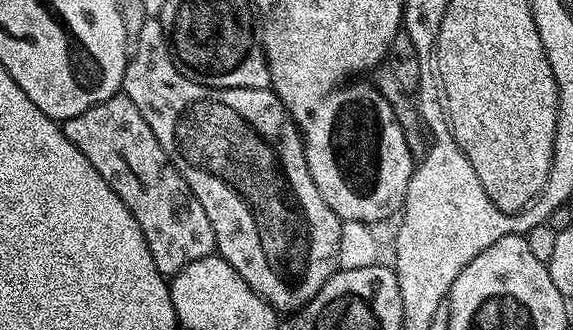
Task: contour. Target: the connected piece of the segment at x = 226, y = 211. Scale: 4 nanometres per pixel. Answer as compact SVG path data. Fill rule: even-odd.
M148 18L141 26L141 34L133 41L133 51L130 53L127 69L123 75L121 92L122 95L130 98L133 106L137 106L137 110L141 110L141 118L145 118L145 122L149 122L149 130L153 130L153 134L157 134L157 142L161 142L165 154L171 159L175 169L183 175L189 190L193 190L193 194L197 194L197 202L201 202L201 207L205 209L205 215L213 226L218 255L222 256L225 262L229 262L229 266L233 266L233 270L237 270L237 274L241 274L241 278L245 278L245 282L249 282L249 286L255 293L269 301L275 307L276 312L294 314L300 308L305 307L317 294L317 290L321 290L321 286L325 286L327 279L339 267L338 242L343 221L327 205L325 198L321 198L321 194L309 174L309 166L303 153L303 138L299 135L299 129L295 127L295 121L287 115L287 108L280 102L274 91L271 88L203 88L197 82L185 78L185 74L181 74L181 70L177 70L171 57L171 51L167 49L167 35L163 29L162 19Z

